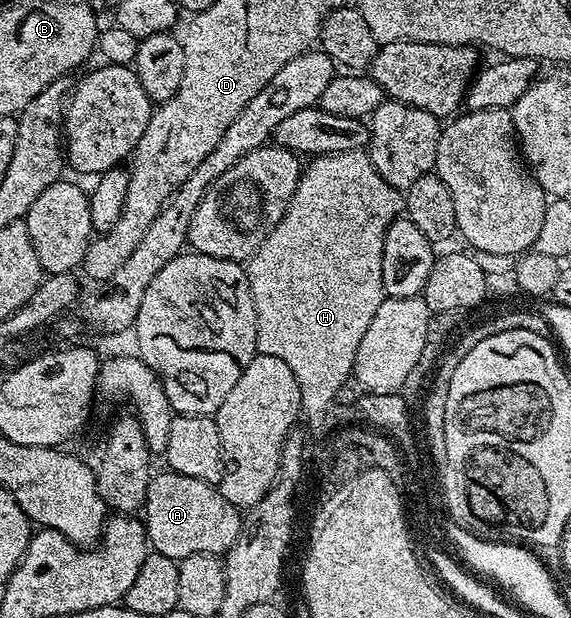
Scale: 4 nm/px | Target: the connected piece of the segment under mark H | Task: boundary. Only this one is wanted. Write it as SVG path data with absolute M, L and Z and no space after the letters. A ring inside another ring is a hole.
M365 151L313 157L305 165L284 218L245 265L258 319L258 352L280 358L296 374L302 412L314 428L321 426L338 391L345 386L346 379L351 379L360 338L364 338L384 298L380 270L384 234L403 208L403 193L380 178Z

